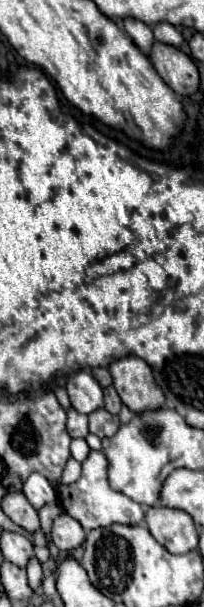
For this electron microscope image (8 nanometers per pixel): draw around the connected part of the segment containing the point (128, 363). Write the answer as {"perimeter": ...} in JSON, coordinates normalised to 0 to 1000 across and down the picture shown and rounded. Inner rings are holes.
{"perimeter":[[[623,585],[603,591],[554,595],[534,601],[534,611],[554,621],[564,644],[652,680],[711,674],[760,677],[760,671],[809,671],[799,644],[760,631],[740,605],[701,591]]]}

